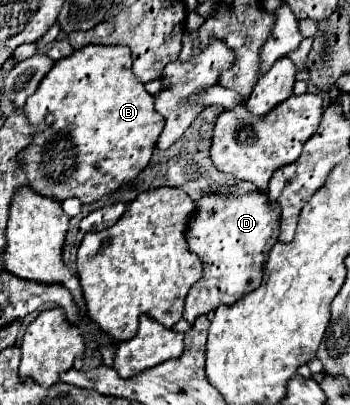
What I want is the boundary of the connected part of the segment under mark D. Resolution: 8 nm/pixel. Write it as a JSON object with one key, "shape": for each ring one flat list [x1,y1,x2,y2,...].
{"shape":[[203,193,197,201,197,211,187,223,185,239,189,243,189,249,199,255,203,263,203,277,191,287,187,299,185,299,185,311,183,319,193,323,199,315,207,315,209,311,215,311,217,305,233,305,241,295,251,293,259,287,263,279,263,263,269,255,269,249,279,237,279,203,269,203,269,197,265,193]]}

